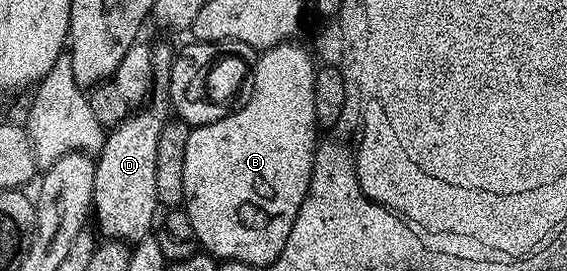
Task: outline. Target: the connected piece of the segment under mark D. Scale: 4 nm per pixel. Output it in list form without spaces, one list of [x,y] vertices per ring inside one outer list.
[[[165,43],[153,47],[151,98],[144,106],[129,113],[120,124],[112,128],[106,134],[104,145],[96,152],[97,168],[91,215],[95,221],[97,218],[97,227],[105,234],[102,236],[106,240],[124,241],[133,245],[154,230],[155,220],[159,215],[155,193],[155,152],[159,142],[159,129],[163,129],[171,107],[169,74],[174,54],[174,48],[169,48]]]

